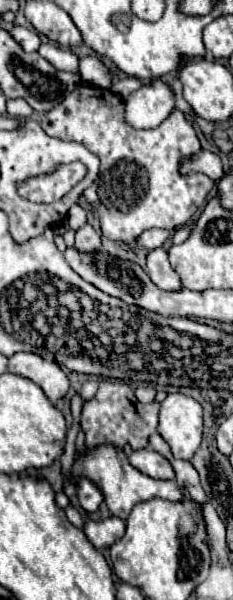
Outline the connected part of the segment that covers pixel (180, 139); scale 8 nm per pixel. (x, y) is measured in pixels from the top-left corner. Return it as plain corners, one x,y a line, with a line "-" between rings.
80,83
70,97
46,113
40,125
50,137
82,143
98,155
100,173
94,185
84,191
84,197
96,209
102,235
108,239
136,243
136,237
152,227
176,231
196,217
214,189
210,177
202,173
180,175
178,171
180,157
200,149
194,127
178,109
160,127
138,131
124,121
124,101
118,95
110,89

